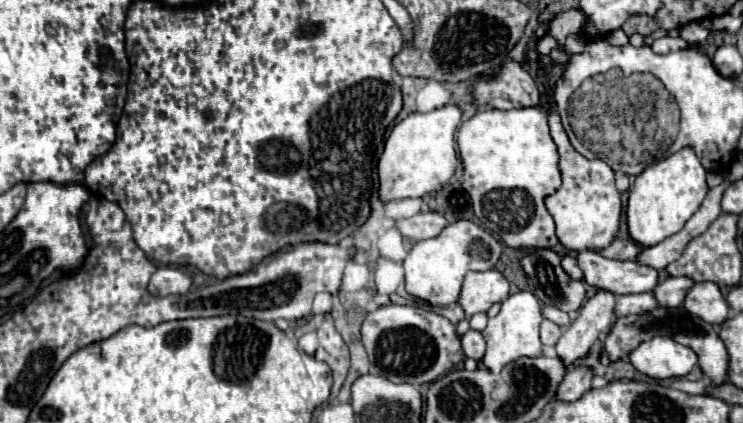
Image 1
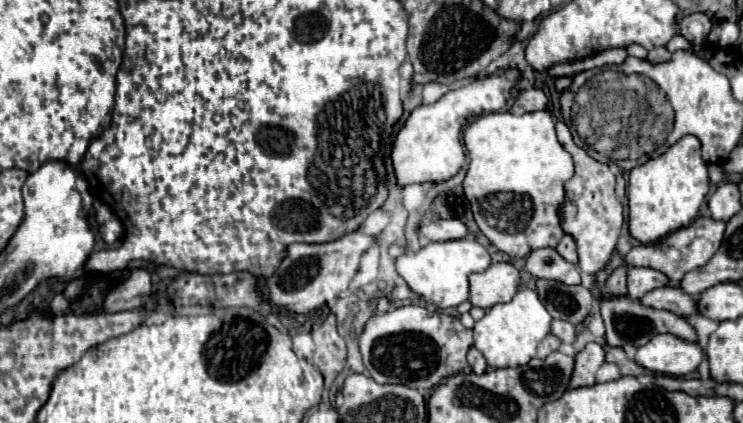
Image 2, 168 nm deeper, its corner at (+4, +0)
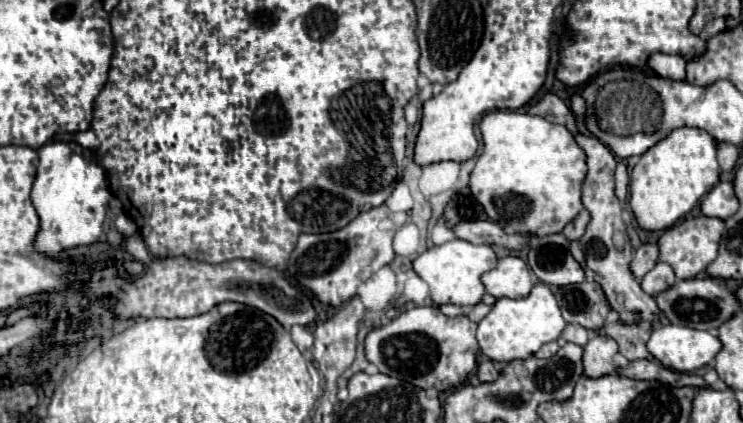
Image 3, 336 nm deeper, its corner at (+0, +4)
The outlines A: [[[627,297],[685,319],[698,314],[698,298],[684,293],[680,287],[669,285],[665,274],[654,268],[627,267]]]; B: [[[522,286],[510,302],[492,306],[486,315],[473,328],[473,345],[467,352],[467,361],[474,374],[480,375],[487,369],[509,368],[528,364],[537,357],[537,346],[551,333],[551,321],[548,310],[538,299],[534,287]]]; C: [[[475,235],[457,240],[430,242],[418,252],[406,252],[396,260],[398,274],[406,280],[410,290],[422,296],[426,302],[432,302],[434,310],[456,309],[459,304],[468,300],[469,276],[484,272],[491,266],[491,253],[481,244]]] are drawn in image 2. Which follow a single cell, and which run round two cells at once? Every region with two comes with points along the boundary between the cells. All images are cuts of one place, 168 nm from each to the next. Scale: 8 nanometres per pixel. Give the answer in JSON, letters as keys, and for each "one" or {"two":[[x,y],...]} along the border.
{"A":{"two":[[668,285],[655,287],[648,291],[640,300]]},"B":{"two":[[472,345],[483,355],[489,367]]},"C":"one"}

